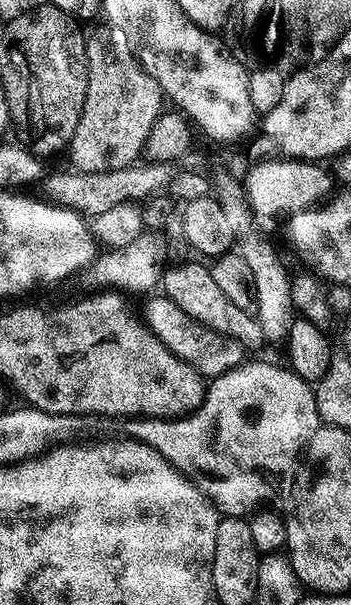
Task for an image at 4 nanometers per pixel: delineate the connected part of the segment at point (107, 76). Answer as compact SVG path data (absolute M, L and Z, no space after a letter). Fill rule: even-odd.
M100 32L87 37L86 58L86 102L72 135L70 152L76 155L80 172L105 172L135 164L145 155L150 132L165 111L164 91L127 47L115 48L111 38Z

